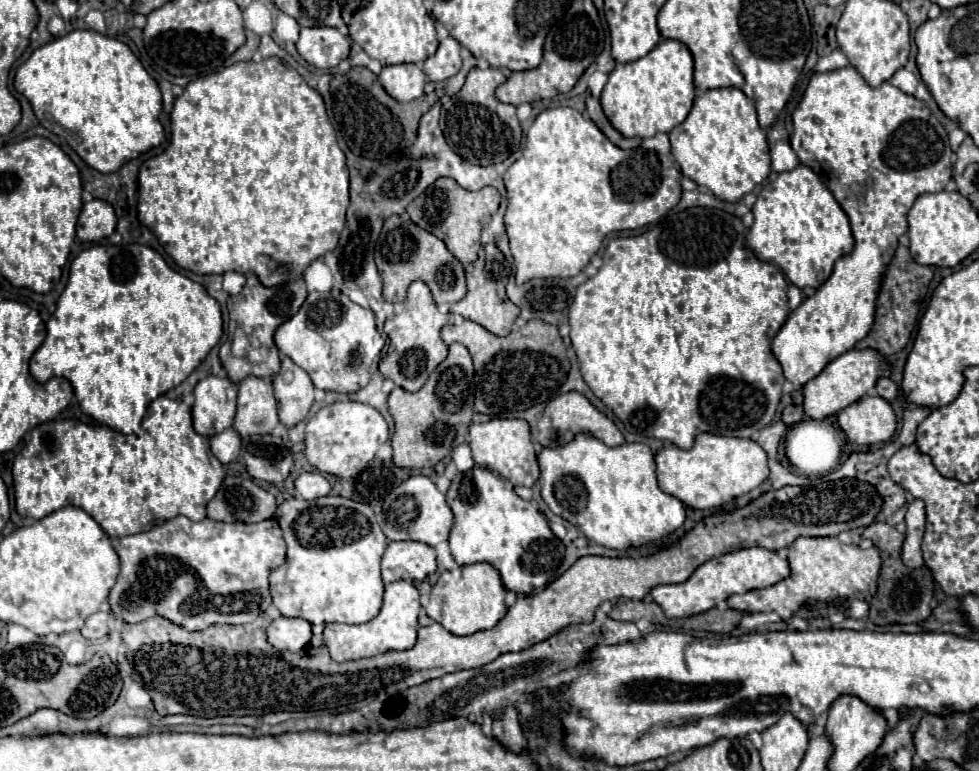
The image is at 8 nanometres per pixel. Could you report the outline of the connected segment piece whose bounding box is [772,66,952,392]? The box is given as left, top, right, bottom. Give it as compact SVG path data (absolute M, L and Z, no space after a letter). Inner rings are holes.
M844 66L822 74L816 72L810 78L800 104L792 112L792 126L792 150L796 152L800 164L816 172L834 194L850 220L854 236L854 250L834 264L832 276L816 290L814 296L806 298L788 316L788 320L772 340L772 352L782 364L786 380L790 380L794 384L794 390L800 392L802 386L816 374L820 374L828 362L852 350L854 344L870 332L882 278L888 270L890 260L894 258L898 238L908 230L906 214L918 194L942 192L946 188L948 180L952 178L952 150L948 146L946 130L920 100L904 94L902 90L896 90L896 86L892 86L890 82L884 82L878 88L868 86L854 66Z

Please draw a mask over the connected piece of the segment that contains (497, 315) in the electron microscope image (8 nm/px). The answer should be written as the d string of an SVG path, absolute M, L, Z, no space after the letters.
M486 244L486 246L482 246L480 258L476 262L468 264L464 270L466 270L466 280L468 280L468 294L460 302L452 304L450 312L460 314L462 318L484 326L486 330L490 330L496 336L508 336L514 320L520 314L520 308L512 306L512 302L508 302L508 296L504 290L508 276L510 276L510 264L506 262L504 254L494 244Z

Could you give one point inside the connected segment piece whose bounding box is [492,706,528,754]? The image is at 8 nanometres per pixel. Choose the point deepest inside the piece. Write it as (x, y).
(507, 729)

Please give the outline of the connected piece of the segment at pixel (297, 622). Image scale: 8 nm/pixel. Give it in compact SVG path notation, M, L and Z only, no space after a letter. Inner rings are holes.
M278 616L268 628L268 642L278 650L298 652L310 642L310 638L310 624L302 618Z

